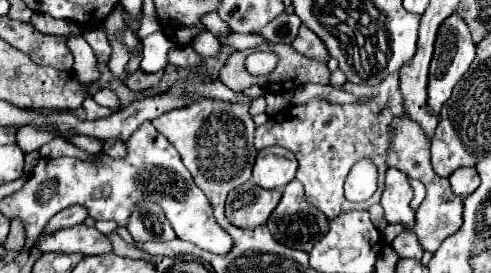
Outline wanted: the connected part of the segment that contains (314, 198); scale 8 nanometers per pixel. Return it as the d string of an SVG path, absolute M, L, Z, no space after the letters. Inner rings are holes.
M399 71L387 75L379 85L355 85L351 81L345 81L341 89L357 97L373 95L373 101L365 105L335 105L321 97L313 97L305 105L289 105L281 113L271 115L269 121L255 131L255 147L259 151L267 145L281 145L295 153L299 161L297 179L305 187L307 201L321 209L329 219L337 217L337 213L343 213L345 209L369 209L371 205L379 203L385 189L385 171L389 169L387 151L393 137L391 121L395 117L405 117L403 97L399 89ZM385 129L389 129L389 133L385 133ZM365 157L379 167L379 189L365 203L349 203L341 189L341 175L345 181L353 163Z

